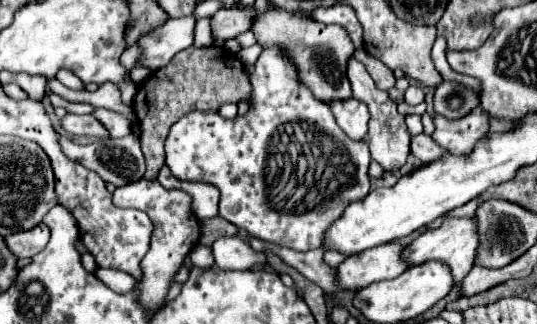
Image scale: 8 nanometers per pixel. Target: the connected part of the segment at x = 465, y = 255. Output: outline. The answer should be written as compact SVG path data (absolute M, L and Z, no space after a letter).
M444 217L442 225L438 229L430 229L426 233L422 233L416 241L412 241L406 249L404 249L404 259L410 265L418 265L418 263L426 263L432 259L444 259L446 263L450 263L454 281L460 283L468 271L474 267L474 259L480 247L480 239L478 239L478 225L476 225L476 217Z

